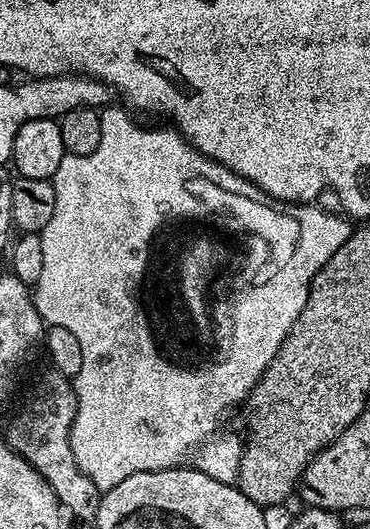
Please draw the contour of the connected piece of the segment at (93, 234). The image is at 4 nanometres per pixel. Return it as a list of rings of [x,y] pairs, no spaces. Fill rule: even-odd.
[[[107,106],[100,114],[100,145],[96,145],[95,151],[87,155],[66,154],[60,161],[60,169],[56,169],[52,180],[56,189],[56,209],[52,213],[52,221],[48,221],[48,225],[44,225],[44,229],[40,232],[44,245],[44,269],[40,273],[40,281],[32,291],[34,304],[40,313],[43,324],[68,329],[68,333],[72,333],[75,335],[76,341],[80,341],[80,353],[84,353],[84,365],[80,365],[80,373],[73,376],[72,379],[76,401],[78,402],[76,417],[70,434],[72,455],[76,457],[76,465],[80,465],[80,469],[92,481],[92,485],[96,485],[99,492],[102,493],[120,485],[120,481],[124,481],[124,477],[132,477],[132,473],[163,471],[169,467],[181,467],[183,465],[189,465],[196,468],[197,471],[208,473],[208,477],[216,477],[216,481],[234,483],[238,477],[238,467],[241,465],[244,443],[241,438],[237,439],[234,435],[221,435],[218,432],[218,426],[225,421],[226,414],[237,403],[238,406],[245,404],[251,389],[258,384],[260,377],[276,357],[280,345],[288,337],[292,325],[296,325],[296,321],[308,301],[308,293],[316,273],[320,273],[320,269],[324,269],[324,265],[328,265],[328,257],[332,257],[332,253],[336,253],[336,249],[340,249],[340,245],[344,245],[344,241],[348,241],[352,223],[349,218],[343,217],[341,214],[338,214],[339,216],[329,215],[328,212],[314,207],[318,205],[291,206],[289,210],[286,210],[290,211],[290,215],[286,211],[277,211],[276,208],[269,207],[269,205],[274,205],[268,202],[266,192],[261,191],[255,183],[240,177],[235,171],[230,171],[224,165],[220,165],[214,159],[210,159],[204,153],[197,151],[190,142],[178,134],[177,130],[171,129],[169,126],[166,126],[167,128],[141,127],[140,124],[133,123],[130,120],[131,112],[125,106],[122,106],[123,108],[114,106]],[[170,203],[174,203],[174,207],[178,207],[178,203],[182,203],[182,211],[202,211],[203,213],[182,215],[179,219],[175,216],[166,217],[166,211],[170,211]],[[226,211],[232,213],[232,215],[238,215],[240,226],[250,227],[250,231],[255,231],[263,239],[265,246],[270,246],[270,259],[266,259],[266,263],[262,263],[262,271],[270,271],[270,275],[254,275],[254,279],[250,279],[250,283],[242,283],[242,287],[246,287],[246,303],[242,303],[242,315],[236,315],[238,283],[234,280],[238,264],[238,243],[224,245],[216,239],[208,239],[208,235],[204,235],[204,237],[198,235],[199,220],[202,220],[202,223],[212,221],[214,225],[218,223],[218,225],[226,227],[228,225],[226,215],[217,214],[226,213]],[[164,224],[177,224],[176,227],[178,227],[178,279],[176,276],[170,275],[163,287],[147,286],[145,291],[144,289],[134,289],[134,287],[144,287],[144,283],[138,279],[138,275],[146,275],[148,271],[146,257],[148,252],[151,252],[152,245],[147,243],[146,239],[154,241],[158,235],[158,229]],[[146,310],[160,311],[166,319],[178,315],[180,331],[184,332],[187,347],[184,349],[171,346],[170,348],[151,347],[150,325],[146,320]]]

